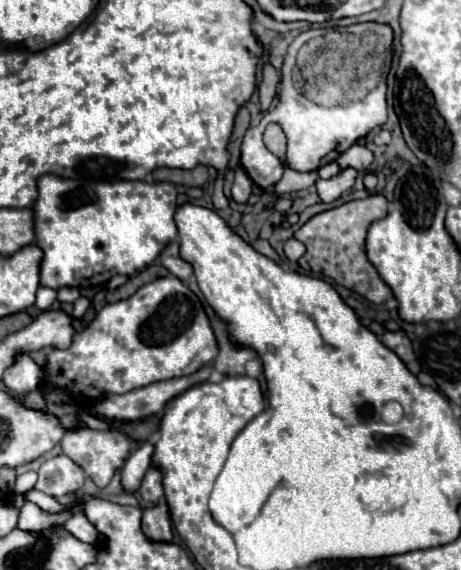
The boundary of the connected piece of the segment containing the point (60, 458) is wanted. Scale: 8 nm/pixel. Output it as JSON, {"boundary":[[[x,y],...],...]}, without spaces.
{"boundary":[[[57,455],[41,465],[35,489],[59,499],[63,495],[79,491],[83,487],[83,481],[85,471],[77,467],[67,455]]]}

